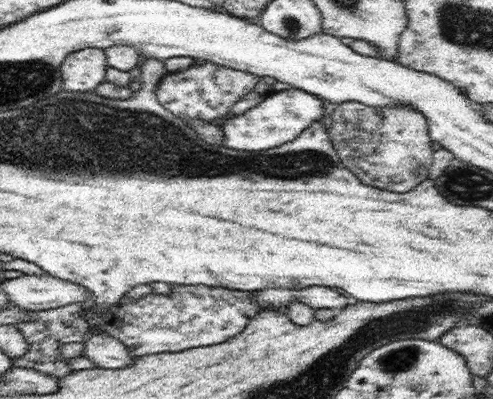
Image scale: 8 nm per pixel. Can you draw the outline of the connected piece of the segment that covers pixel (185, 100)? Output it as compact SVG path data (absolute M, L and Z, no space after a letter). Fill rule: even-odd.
M203 61L199 67L196 64L179 72L167 72L156 87L156 96L165 109L185 124L192 119L214 123L215 120L224 119L226 114L229 115L229 108L252 92L259 80L260 76L251 72Z

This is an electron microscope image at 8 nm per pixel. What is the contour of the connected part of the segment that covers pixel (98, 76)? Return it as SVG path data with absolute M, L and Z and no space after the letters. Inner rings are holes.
M89 47L72 52L61 65L63 88L74 92L94 91L107 75L105 51Z

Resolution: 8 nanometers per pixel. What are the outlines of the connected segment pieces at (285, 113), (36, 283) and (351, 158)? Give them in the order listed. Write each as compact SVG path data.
M296 87L278 92L268 93L260 104L249 108L244 114L226 118L222 126L222 134L228 148L236 150L268 150L292 142L308 126L322 120L324 117L324 102L320 97L304 92Z
M51 274L27 275L5 279L1 288L10 304L24 310L45 311L75 302L85 302L90 290L82 284L56 278Z
M354 101L339 103L331 115L331 143L342 164L364 184L390 192L408 192L429 177L429 168L434 164L433 140L429 135L427 120L420 113L408 105L374 109Z

